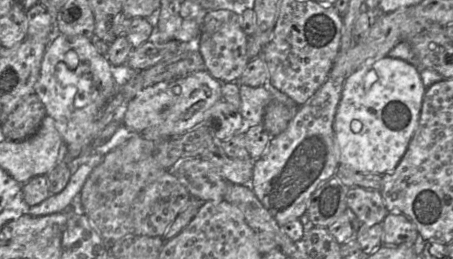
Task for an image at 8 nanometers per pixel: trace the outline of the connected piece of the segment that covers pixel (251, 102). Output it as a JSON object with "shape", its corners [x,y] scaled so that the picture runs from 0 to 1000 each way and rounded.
{"shape":[[[594,317],[574,336],[528,324],[528,355],[528,432],[539,459],[541,490],[578,479],[585,409],[598,386],[629,402],[647,432],[660,413],[638,371],[605,340]]]}

